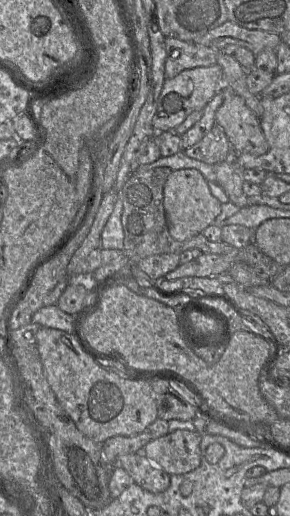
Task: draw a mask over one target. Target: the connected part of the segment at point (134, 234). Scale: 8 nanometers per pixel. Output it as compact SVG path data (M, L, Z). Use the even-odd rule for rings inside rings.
M140 165L128 178L124 186L117 193L117 199L122 200L121 215L124 231L124 249L131 260L138 260L165 253L181 254L188 249L198 249L203 254L228 254L235 247L224 242L211 242L202 233L184 240L177 241L169 233L163 204L164 186L173 171L166 167L151 168Z

